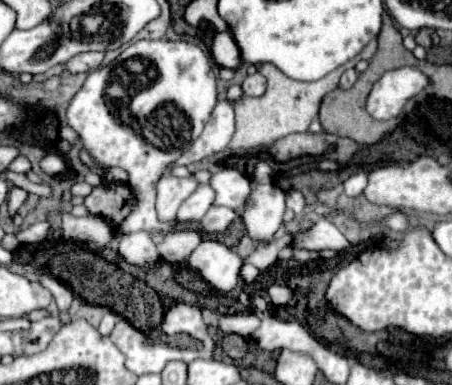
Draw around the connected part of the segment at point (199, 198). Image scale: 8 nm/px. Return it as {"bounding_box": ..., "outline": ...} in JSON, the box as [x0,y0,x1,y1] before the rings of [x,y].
{"bounding_box":[177,184,215,222],"outline":[[[201,184],[193,196],[189,196],[181,206],[179,206],[179,212],[177,212],[177,218],[183,220],[183,222],[199,222],[205,212],[211,208],[215,200],[215,192],[209,184]]]}

